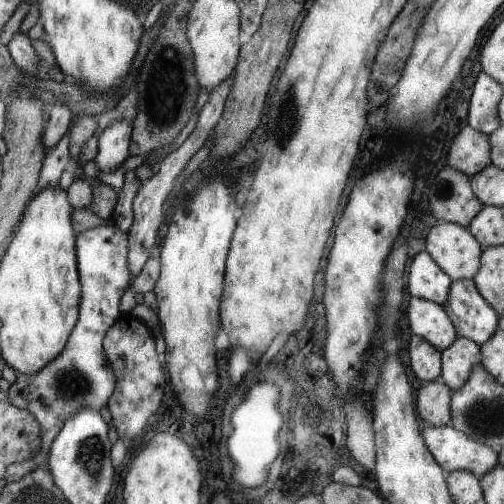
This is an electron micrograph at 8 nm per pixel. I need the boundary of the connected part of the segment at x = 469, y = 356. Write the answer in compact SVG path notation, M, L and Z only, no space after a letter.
M458 336L443 354L443 373L440 380L447 383L452 390L466 385L472 370L480 364L482 346L474 340Z

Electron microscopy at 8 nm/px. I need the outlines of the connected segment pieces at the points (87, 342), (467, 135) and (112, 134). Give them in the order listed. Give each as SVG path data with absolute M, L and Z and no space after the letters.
M97 226L78 232L76 235L76 258L78 258L78 274L82 288L78 324L72 329L67 346L52 362L48 362L43 370L34 372L32 376L17 374L16 381L7 391L11 402L22 410L28 410L36 416L43 428L43 441L38 454L22 464L8 466L5 478L8 483L18 482L40 464L49 461L51 446L64 422L72 418L76 410L90 408L101 410L108 406L108 398L115 393L116 376L107 355L104 354L103 340L108 328L115 324L120 314L120 296L126 290L128 280L132 280L132 270L126 263L127 251L130 249L128 234L114 226Z
M466 126L452 142L446 166L472 176L482 172L490 164L489 136Z
M114 120L104 132L98 134L98 152L93 157L99 170L110 174L116 172L129 158L133 123Z

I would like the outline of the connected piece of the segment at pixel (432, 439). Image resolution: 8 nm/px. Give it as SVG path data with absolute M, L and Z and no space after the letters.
M450 425L424 426L424 438L436 462L448 473L464 469L484 478L499 464L499 453Z

